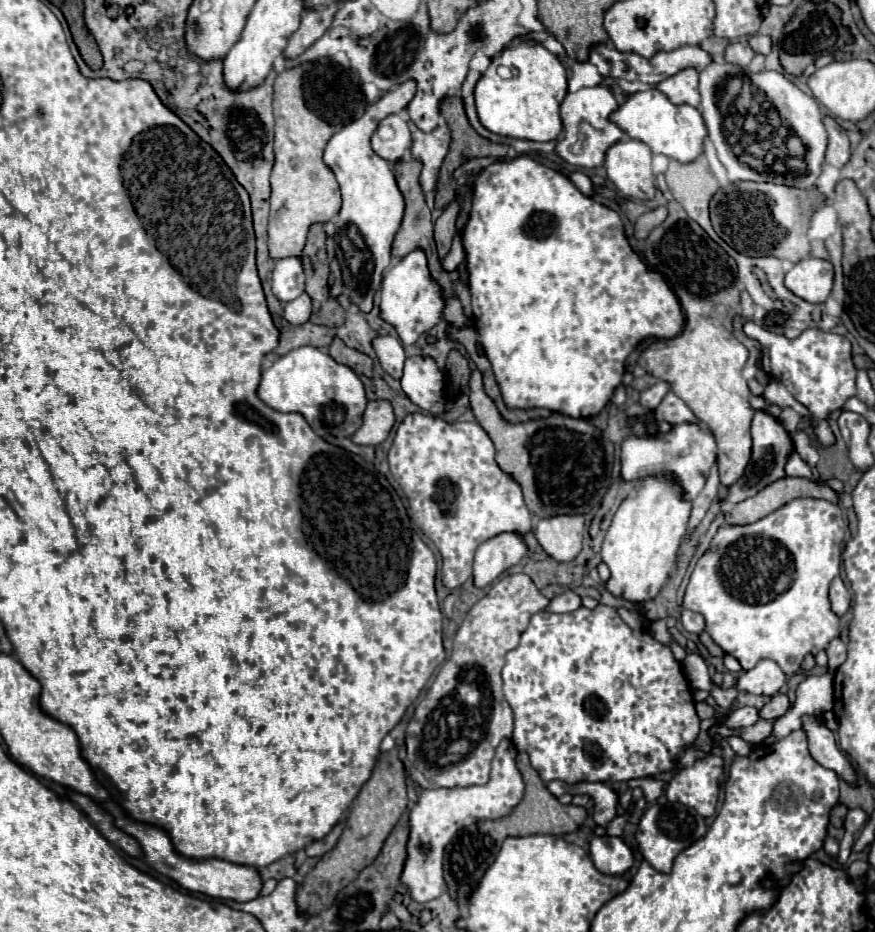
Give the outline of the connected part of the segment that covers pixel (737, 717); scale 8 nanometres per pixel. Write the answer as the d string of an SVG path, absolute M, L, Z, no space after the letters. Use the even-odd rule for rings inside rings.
M742 706L742 708L736 708L734 712L728 714L726 718L726 726L736 730L736 728L744 728L744 726L752 726L760 720L760 714L758 714L758 708L754 706Z

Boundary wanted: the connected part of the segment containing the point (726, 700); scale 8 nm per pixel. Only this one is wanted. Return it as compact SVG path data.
M730 688L730 690L712 690L710 692L712 694L712 698L716 700L716 704L720 706L720 708L724 708L724 710L728 710L730 706L732 706L732 702L736 700L736 688Z

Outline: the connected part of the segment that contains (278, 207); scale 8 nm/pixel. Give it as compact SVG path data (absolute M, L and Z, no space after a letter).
M322 58L314 64L302 64L298 68L292 68L292 70L284 70L282 74L278 74L276 82L274 82L274 118L276 118L276 140L274 140L274 152L276 152L276 162L272 162L272 176L270 172L270 184L272 184L272 198L270 198L270 212L268 218L268 248L270 258L274 260L282 260L286 256L302 256L302 250L304 250L304 244L306 244L306 236L308 236L308 230L312 224L324 224L328 222L332 216L338 214L340 210L340 190L338 190L338 182L334 178L334 174L328 170L328 166L324 164L322 160L322 152L330 140L330 136L334 136L334 132L338 132L344 124L348 124L352 118L358 116L358 110L364 108L364 94L362 94L362 88L360 88L360 80L356 76L354 70L350 68L344 68L328 58Z

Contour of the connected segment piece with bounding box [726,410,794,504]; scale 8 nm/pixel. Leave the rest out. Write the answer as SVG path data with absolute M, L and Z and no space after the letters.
M756 410L754 420L752 420L752 460L750 460L744 476L734 486L728 488L728 498L726 500L732 502L732 504L742 502L748 496L758 494L768 484L784 478L786 476L784 466L786 466L792 452L794 452L794 442L790 438L790 434L786 432L786 428L774 416L770 416L768 412Z

